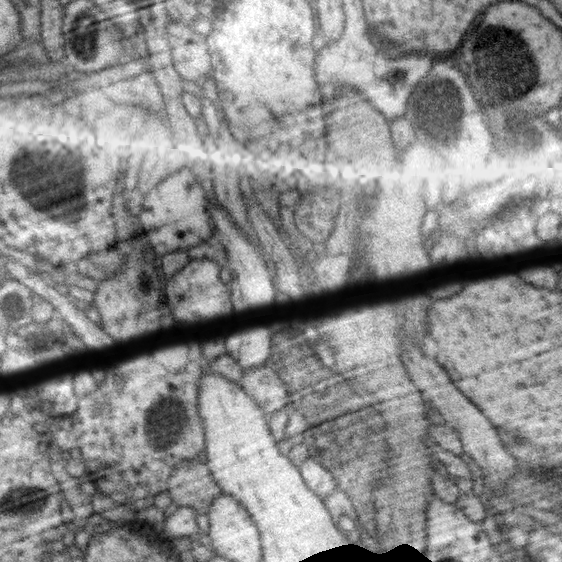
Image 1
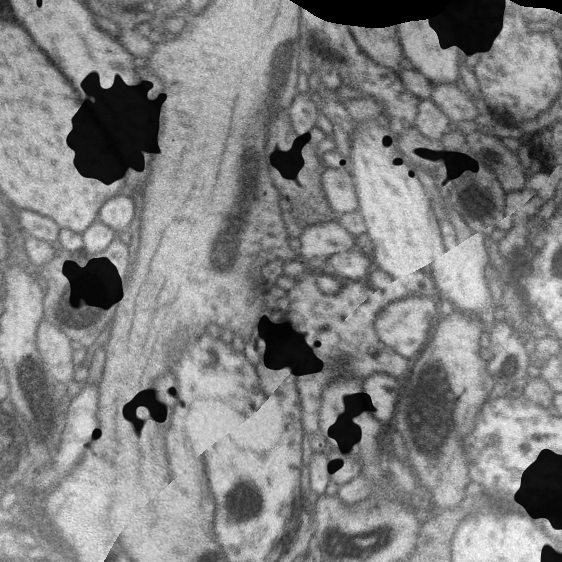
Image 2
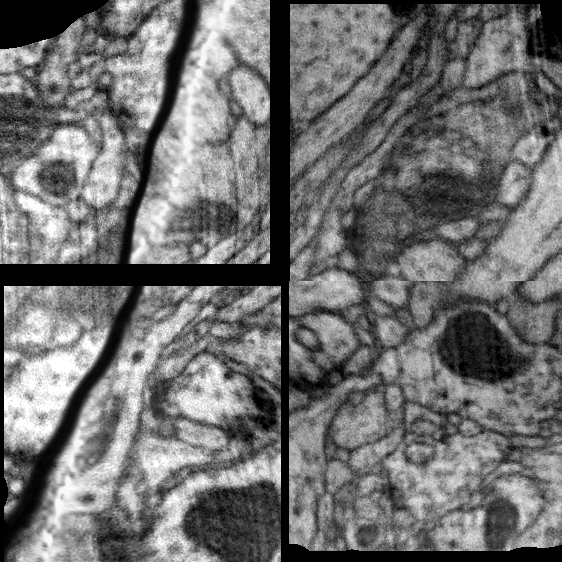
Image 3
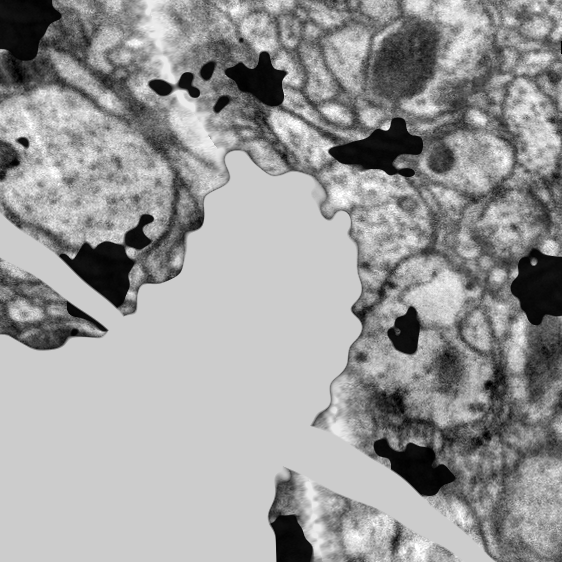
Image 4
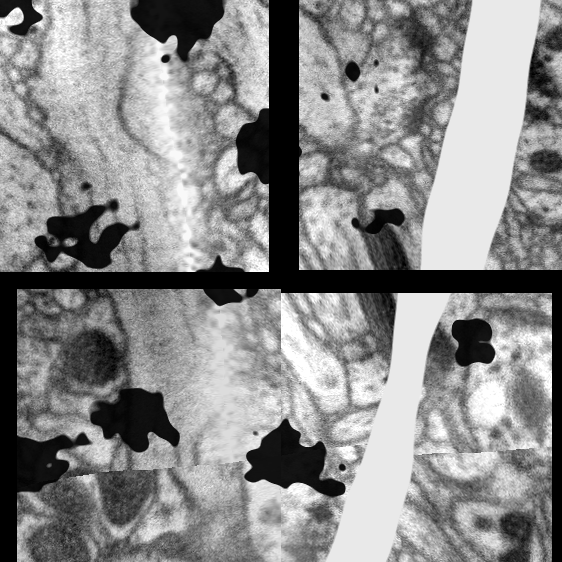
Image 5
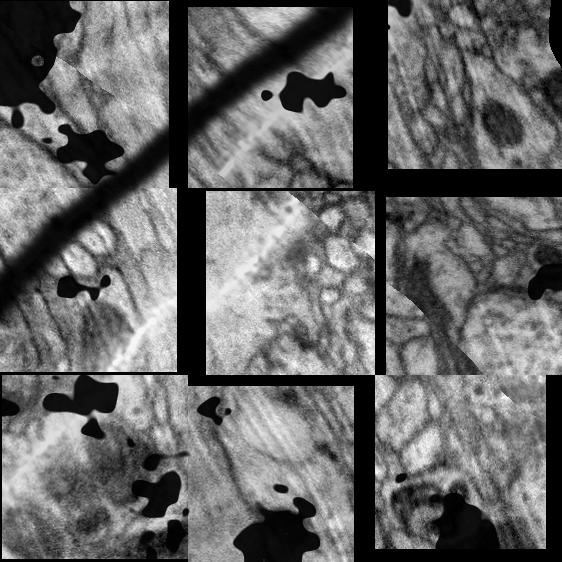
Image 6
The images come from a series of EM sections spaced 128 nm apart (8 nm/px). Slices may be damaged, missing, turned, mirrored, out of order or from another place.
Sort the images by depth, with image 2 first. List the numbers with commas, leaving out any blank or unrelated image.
2, 6, 5, 1, 3, 4

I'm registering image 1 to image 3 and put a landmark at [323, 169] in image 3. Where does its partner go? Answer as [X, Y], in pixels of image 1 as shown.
[369, 329]

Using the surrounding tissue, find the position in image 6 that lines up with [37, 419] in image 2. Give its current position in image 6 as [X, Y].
[115, 464]

